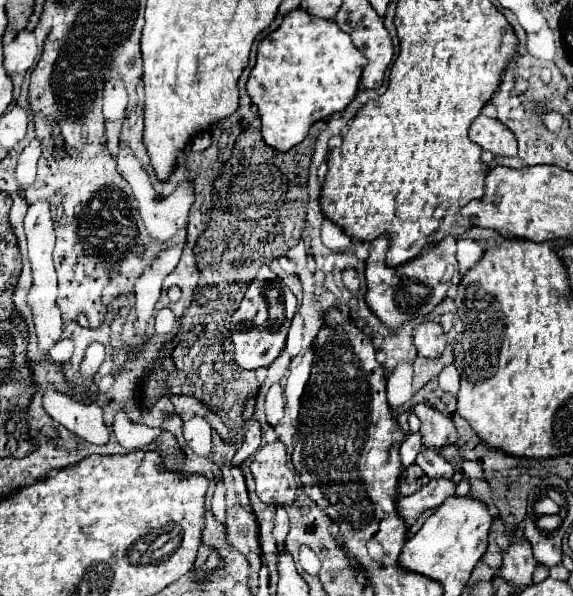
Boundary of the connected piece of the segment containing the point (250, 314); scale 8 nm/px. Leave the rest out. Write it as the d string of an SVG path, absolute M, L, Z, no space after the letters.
M267 266L259 268L255 280L249 284L241 306L231 318L231 340L235 344L235 362L243 370L257 370L261 366L271 366L281 354L287 338L289 324L295 316L297 300L295 294L279 280Z

